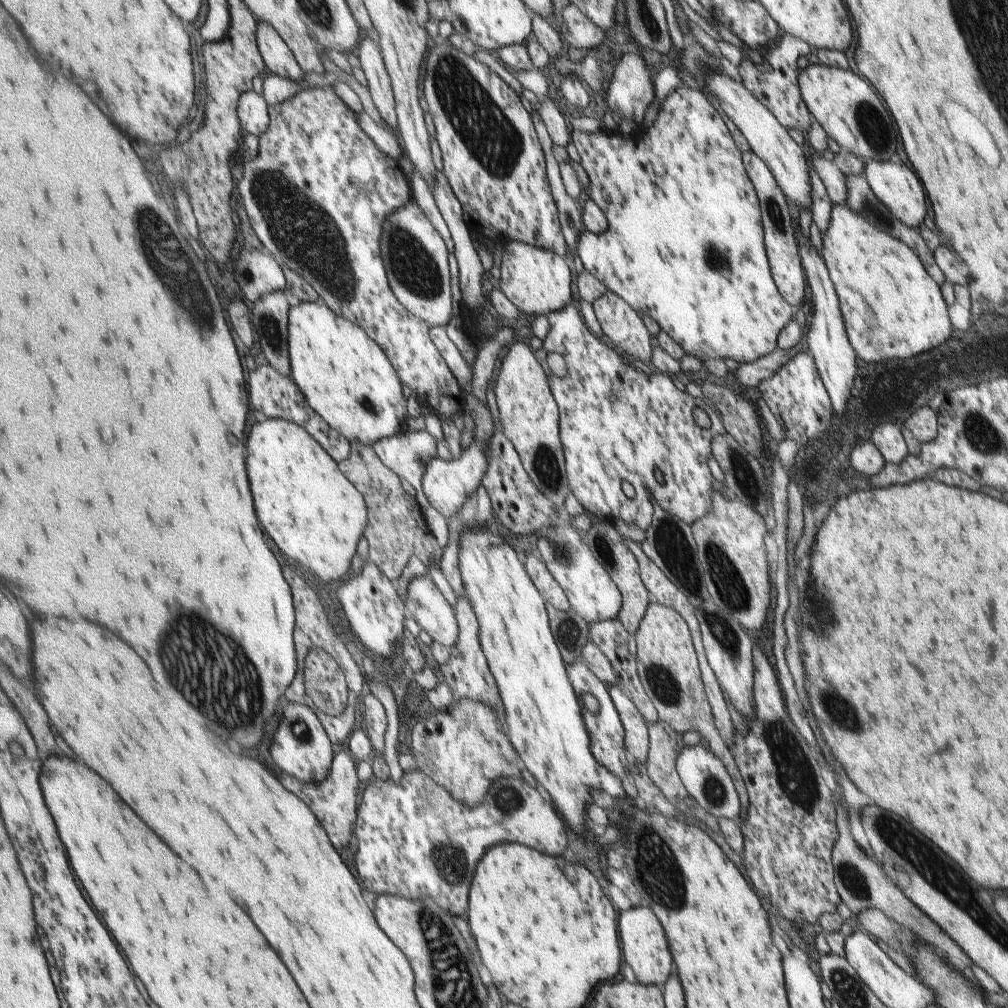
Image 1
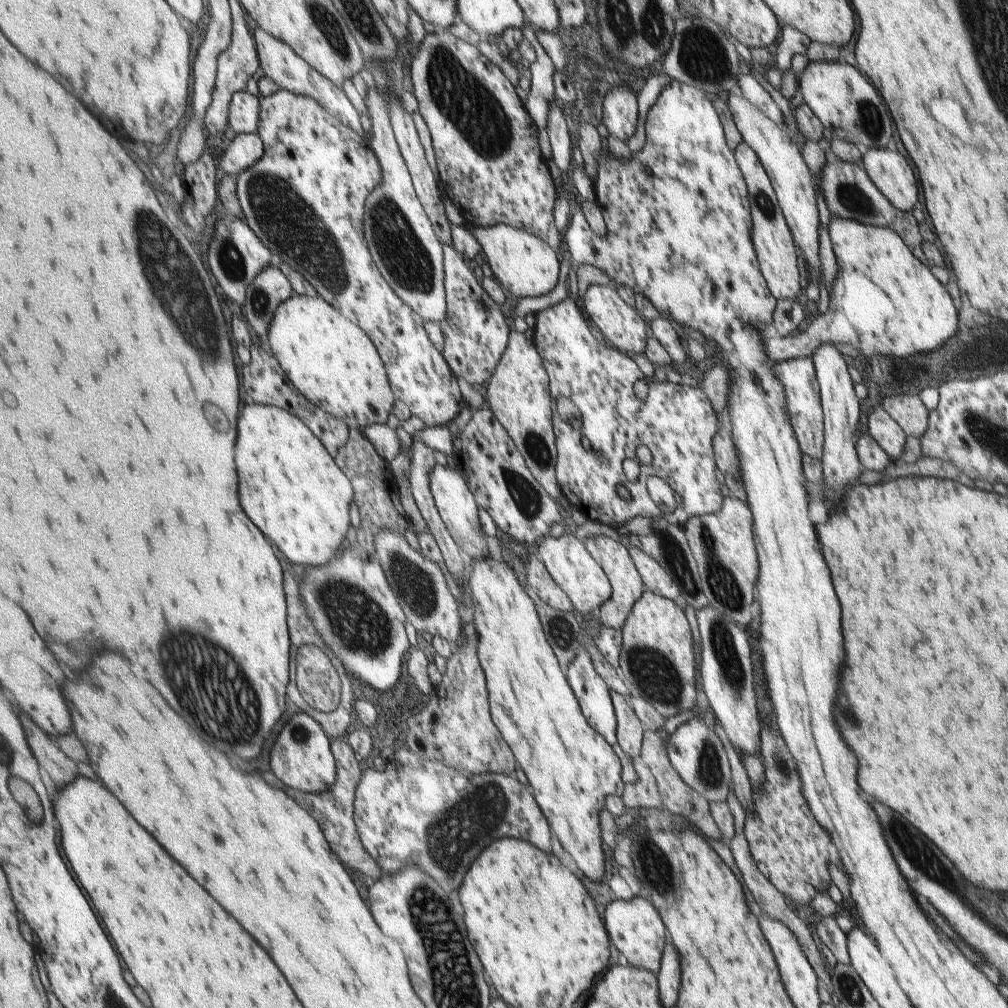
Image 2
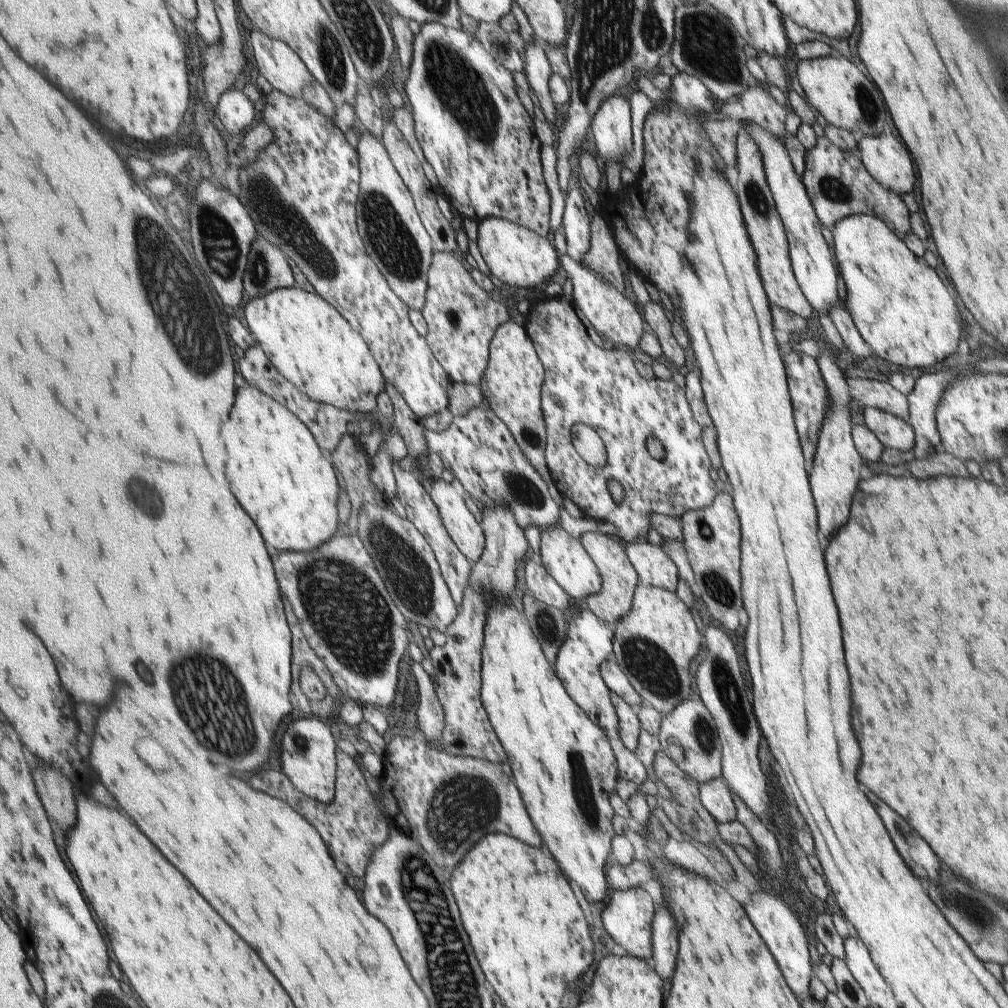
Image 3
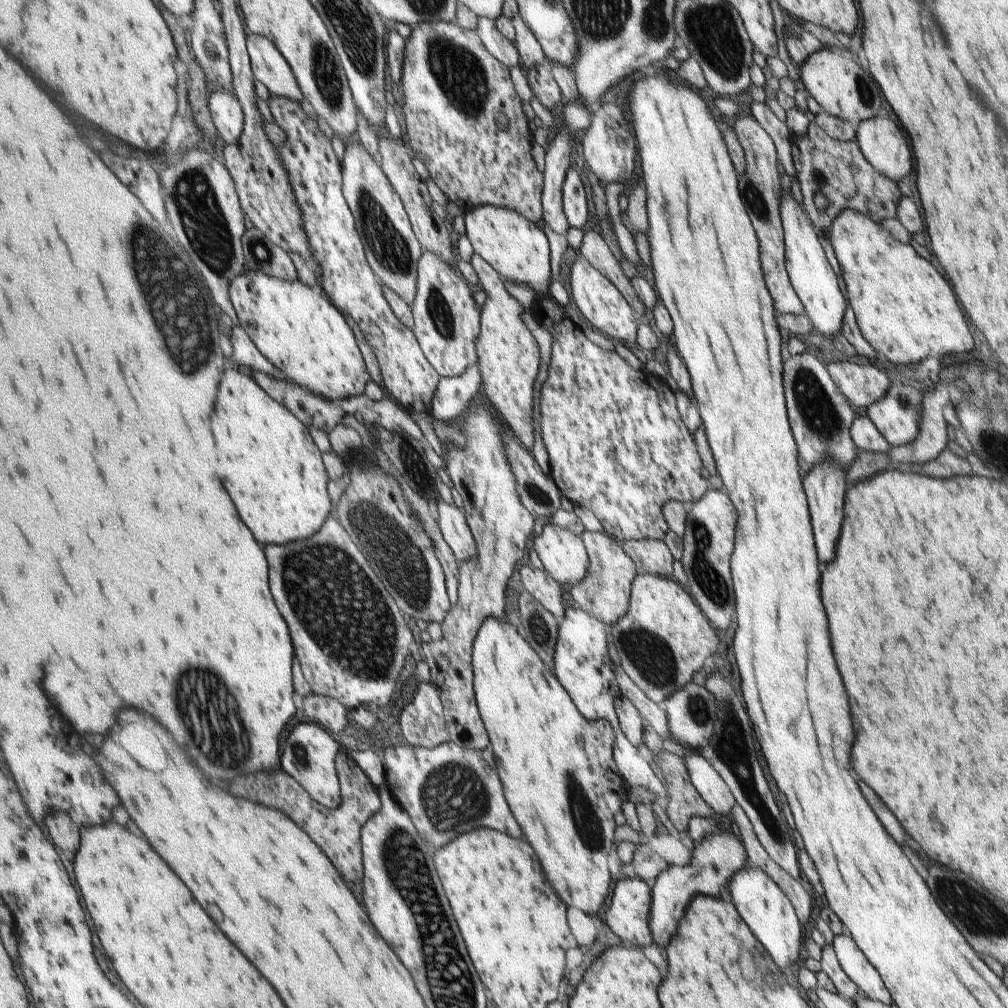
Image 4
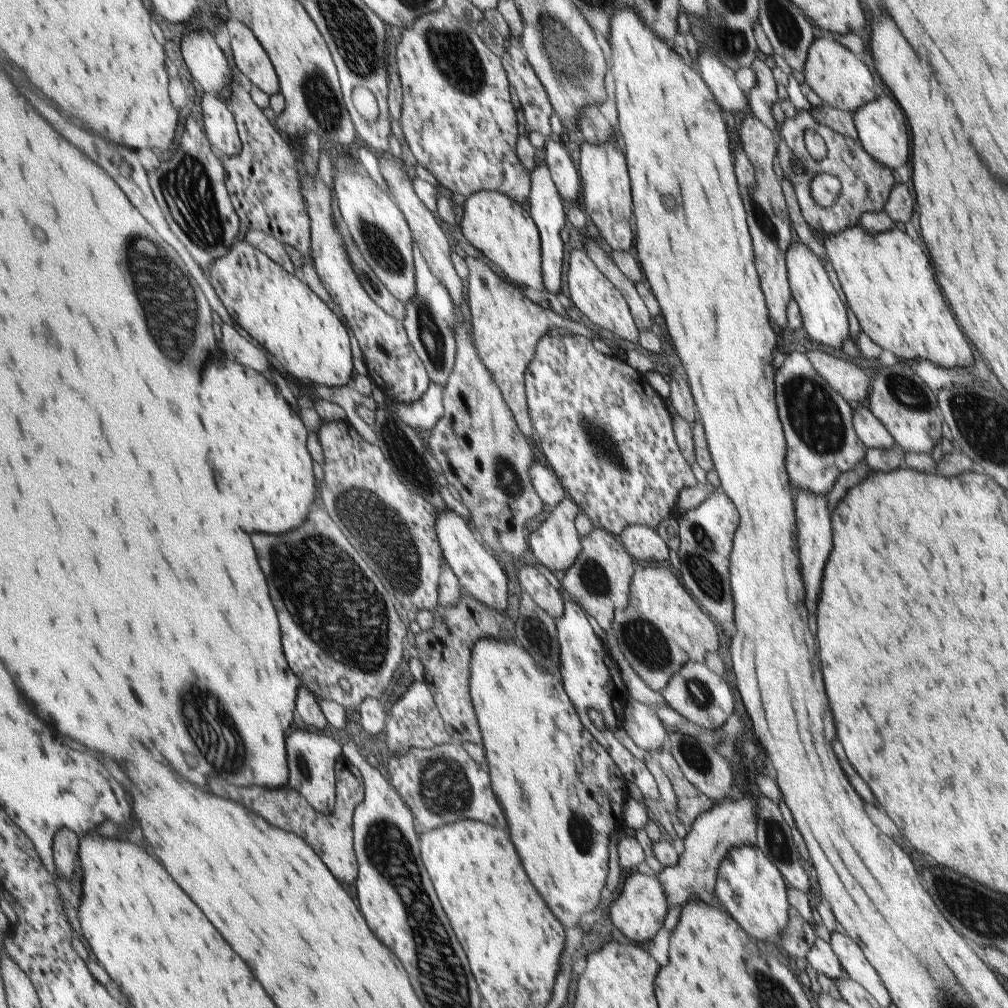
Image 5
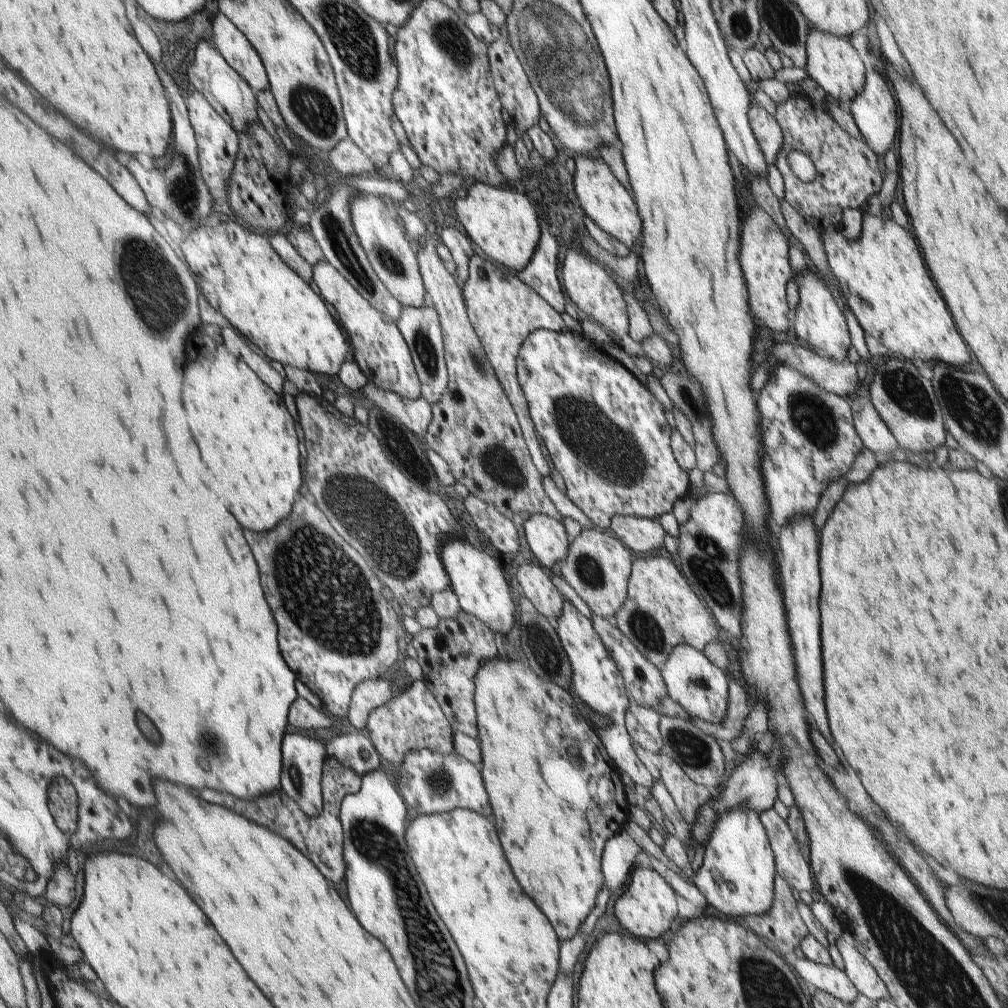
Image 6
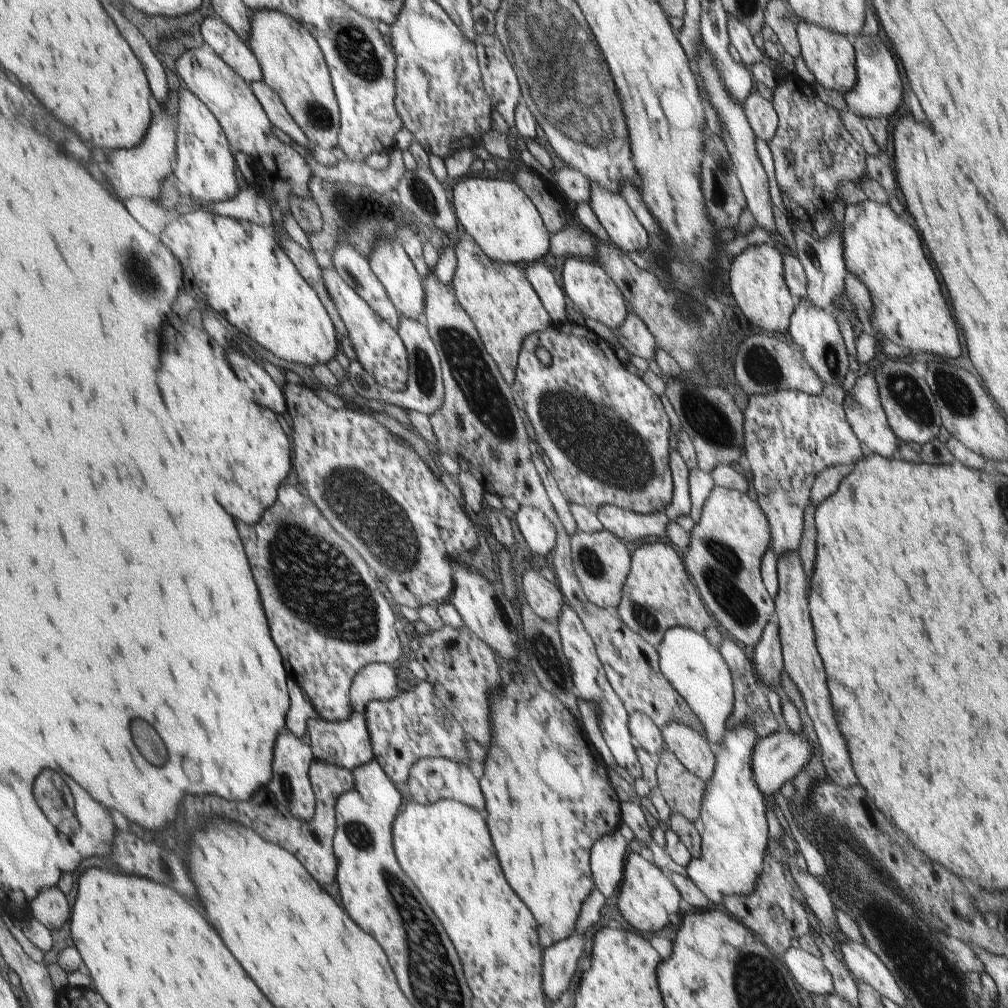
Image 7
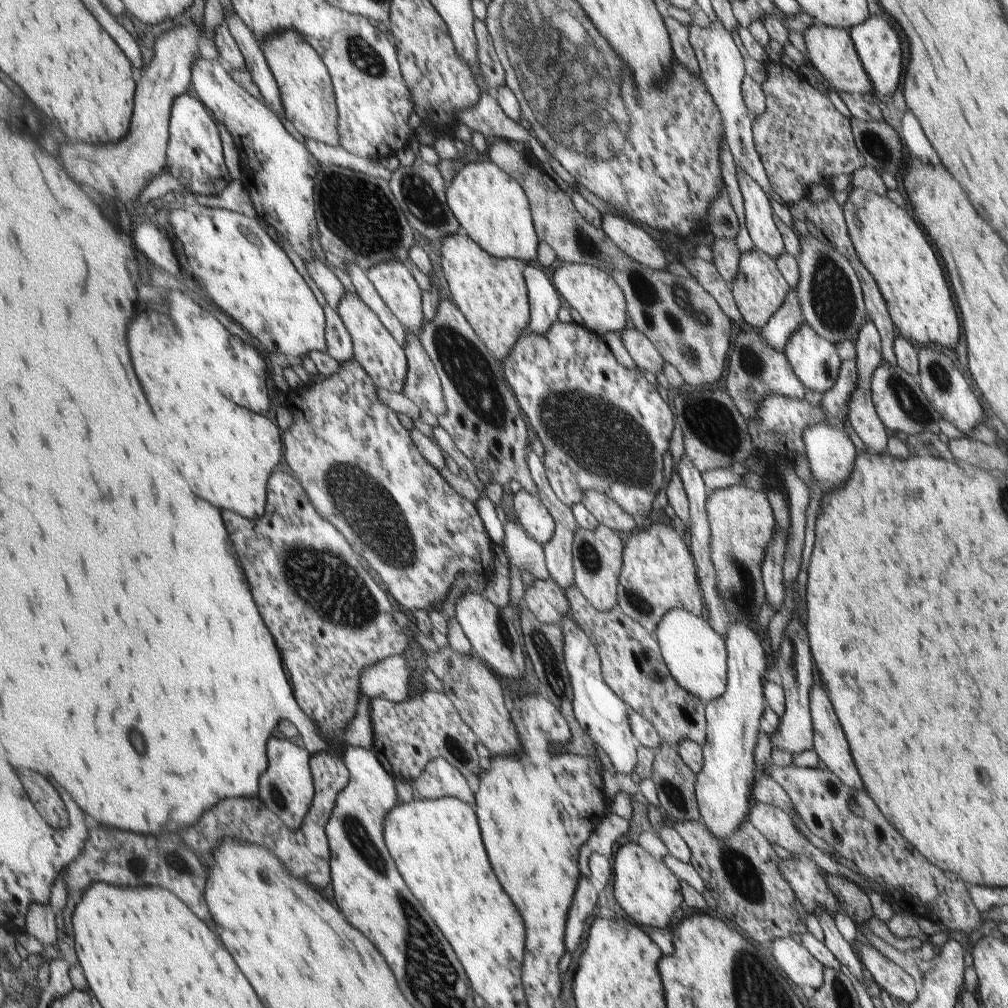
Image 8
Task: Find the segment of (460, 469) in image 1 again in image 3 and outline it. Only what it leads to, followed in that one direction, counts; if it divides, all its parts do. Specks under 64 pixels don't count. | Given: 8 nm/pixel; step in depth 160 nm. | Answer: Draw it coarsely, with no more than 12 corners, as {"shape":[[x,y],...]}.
{"shape":[[436,477],[430,495],[446,529],[473,564],[484,553],[482,524],[471,494]]}

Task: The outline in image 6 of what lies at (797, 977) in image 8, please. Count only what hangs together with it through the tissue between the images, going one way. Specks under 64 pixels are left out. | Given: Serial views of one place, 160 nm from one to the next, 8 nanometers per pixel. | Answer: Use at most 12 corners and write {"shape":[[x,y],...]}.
{"shape":[[799,958],[793,970],[807,986],[852,1003],[859,994],[847,975]]}

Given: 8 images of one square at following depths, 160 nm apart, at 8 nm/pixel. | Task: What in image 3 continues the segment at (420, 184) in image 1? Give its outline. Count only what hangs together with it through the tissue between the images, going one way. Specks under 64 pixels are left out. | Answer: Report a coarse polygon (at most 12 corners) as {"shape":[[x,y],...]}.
{"shape":[[435,252],[422,313],[453,382],[479,385],[508,307]]}

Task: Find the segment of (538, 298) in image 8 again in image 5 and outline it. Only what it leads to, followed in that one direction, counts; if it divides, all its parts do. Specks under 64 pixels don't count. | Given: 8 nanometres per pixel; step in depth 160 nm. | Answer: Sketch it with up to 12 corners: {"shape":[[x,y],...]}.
{"shape":[[547,160],[532,173],[547,292],[561,290],[567,212]]}

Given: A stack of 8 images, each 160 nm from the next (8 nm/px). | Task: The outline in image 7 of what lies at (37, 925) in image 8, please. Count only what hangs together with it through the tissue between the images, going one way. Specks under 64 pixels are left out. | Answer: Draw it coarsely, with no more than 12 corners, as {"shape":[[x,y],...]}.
{"shape":[[44,888],[31,905],[33,917],[59,928],[72,916],[67,896]]}

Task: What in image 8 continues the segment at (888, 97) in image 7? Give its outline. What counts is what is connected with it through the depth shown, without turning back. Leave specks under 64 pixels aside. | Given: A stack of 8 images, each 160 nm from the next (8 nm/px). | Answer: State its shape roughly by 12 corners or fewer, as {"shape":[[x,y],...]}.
{"shape":[[881,16],[853,32],[869,76],[872,96],[897,88],[901,44]]}

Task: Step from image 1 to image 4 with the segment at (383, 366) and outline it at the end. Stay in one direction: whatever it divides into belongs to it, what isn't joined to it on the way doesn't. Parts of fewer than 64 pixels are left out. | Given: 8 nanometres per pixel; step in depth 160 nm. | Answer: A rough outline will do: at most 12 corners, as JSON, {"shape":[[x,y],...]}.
{"shape":[[247,268],[230,297],[257,348],[332,401],[366,394],[323,292]]}

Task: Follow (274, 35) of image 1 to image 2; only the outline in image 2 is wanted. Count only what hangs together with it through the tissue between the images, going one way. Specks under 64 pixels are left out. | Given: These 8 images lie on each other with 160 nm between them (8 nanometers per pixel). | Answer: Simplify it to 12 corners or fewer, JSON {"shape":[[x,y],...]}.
{"shape":[[257,27],[265,74],[320,101],[361,136],[361,113],[330,78],[285,41]]}

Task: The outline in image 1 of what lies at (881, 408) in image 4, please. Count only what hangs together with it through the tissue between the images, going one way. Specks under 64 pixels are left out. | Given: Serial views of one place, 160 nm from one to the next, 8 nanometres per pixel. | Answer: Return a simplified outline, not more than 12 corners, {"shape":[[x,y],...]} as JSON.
{"shape":[[884,423],[870,440],[886,463],[907,456],[901,431]]}

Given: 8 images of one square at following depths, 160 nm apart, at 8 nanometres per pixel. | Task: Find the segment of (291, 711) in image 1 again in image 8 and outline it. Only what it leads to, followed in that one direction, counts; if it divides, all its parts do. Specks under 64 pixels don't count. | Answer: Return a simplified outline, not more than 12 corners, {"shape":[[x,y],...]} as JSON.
{"shape":[[278,733],[259,797],[286,828],[303,827],[316,796],[306,746]]}

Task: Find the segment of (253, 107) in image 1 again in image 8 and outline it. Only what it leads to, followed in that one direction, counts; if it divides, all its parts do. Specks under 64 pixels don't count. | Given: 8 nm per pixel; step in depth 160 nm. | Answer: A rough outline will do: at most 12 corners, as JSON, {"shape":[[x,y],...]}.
{"shape":[[175,99],[168,171],[195,194],[233,182],[211,109]]}

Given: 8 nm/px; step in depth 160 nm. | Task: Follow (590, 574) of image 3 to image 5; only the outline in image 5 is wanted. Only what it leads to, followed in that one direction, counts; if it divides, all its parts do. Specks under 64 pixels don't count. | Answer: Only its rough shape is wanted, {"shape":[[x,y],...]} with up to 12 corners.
{"shape":[[565,498],[528,538],[538,562],[566,573],[579,558],[580,506]]}

